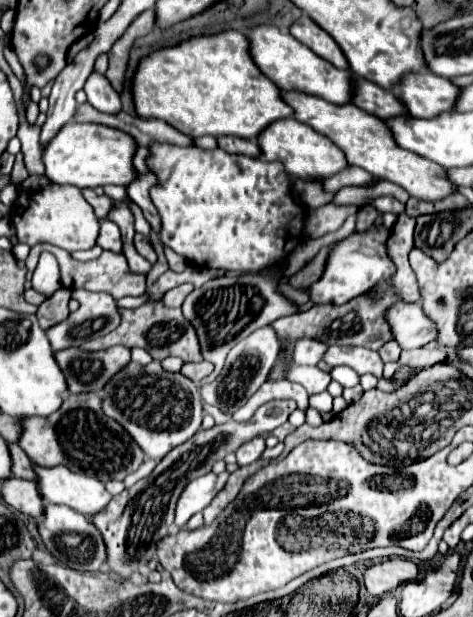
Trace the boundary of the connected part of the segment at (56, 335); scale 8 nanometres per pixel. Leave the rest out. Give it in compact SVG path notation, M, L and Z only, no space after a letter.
M80 290L80 308L64 322L46 330L54 352L78 348L92 338L112 332L120 324L120 314L114 298L106 292Z

